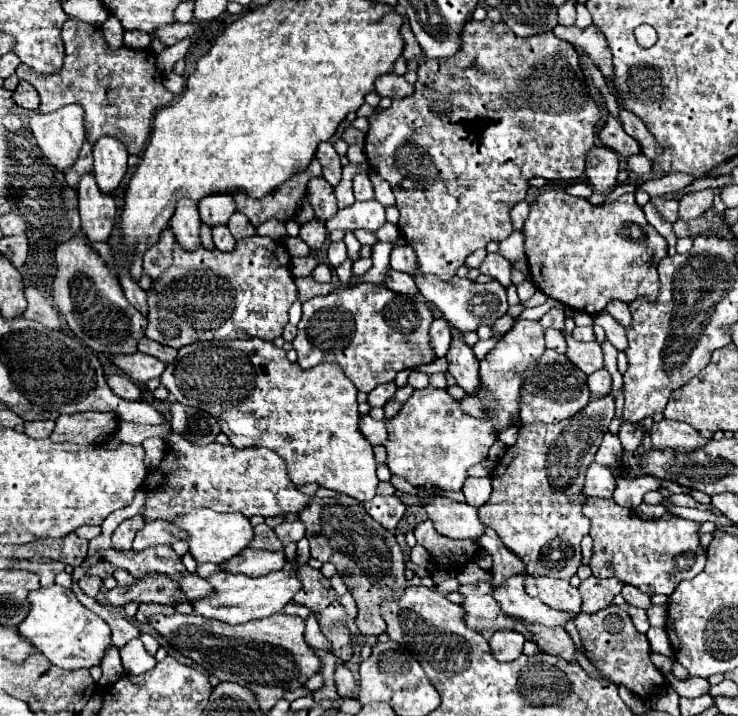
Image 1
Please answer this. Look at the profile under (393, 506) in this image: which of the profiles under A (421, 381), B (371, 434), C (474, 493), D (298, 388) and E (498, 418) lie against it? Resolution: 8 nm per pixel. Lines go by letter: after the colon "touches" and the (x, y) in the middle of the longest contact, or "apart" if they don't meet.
A: apart
B: apart
C: apart
D: touches (369, 499)
E: apart

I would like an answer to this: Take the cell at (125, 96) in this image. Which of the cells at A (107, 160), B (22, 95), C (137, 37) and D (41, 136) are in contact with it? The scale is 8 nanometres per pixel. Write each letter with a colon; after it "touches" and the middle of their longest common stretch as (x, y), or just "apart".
A: touches (115, 138)
B: touches (33, 88)
C: touches (134, 48)
D: touches (68, 104)

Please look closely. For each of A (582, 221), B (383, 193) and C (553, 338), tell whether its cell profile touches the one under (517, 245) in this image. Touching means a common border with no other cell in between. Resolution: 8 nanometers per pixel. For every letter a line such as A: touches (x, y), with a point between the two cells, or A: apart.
A: touches (524, 244)
B: apart
C: apart

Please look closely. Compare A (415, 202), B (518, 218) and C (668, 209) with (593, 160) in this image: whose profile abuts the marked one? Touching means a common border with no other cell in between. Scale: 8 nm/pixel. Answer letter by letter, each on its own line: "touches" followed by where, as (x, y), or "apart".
A: touches (586, 157)
B: apart
C: apart

